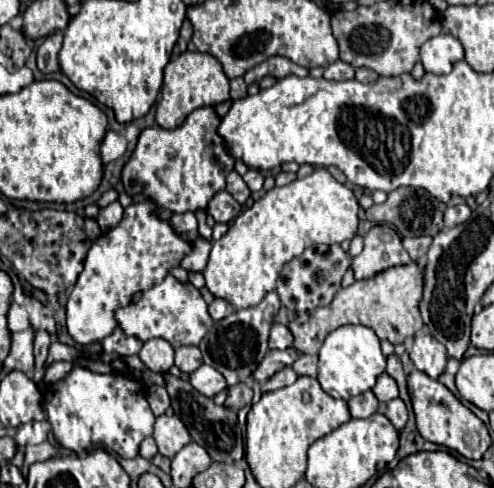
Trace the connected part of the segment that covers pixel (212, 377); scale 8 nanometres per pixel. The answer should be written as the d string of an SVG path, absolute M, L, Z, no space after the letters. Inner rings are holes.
M201 364L191 374L191 386L195 390L199 390L203 396L213 398L217 392L221 392L221 390L227 388L227 382L225 382L225 378L223 378L221 372L217 372L215 368L211 368L207 364Z

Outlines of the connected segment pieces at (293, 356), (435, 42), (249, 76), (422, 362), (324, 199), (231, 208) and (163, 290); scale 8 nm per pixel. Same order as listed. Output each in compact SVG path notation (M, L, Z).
M285 348L285 350L269 350L269 354L265 356L265 360L257 366L253 378L259 382L269 380L277 370L291 366L295 360L299 358L299 352L293 348Z
M451 34L433 36L421 46L421 62L427 72L449 74L459 60L463 60L463 46Z
M275 56L275 58L269 58L269 60L257 64L255 68L251 68L251 70L245 74L245 82L247 82L247 84L253 84L253 82L259 82L263 76L287 78L289 74L293 74L293 62L287 60L287 58Z
M417 334L413 348L409 352L417 370L425 372L431 378L437 378L447 368L447 350L431 334Z
M315 168L313 174L309 174L307 178L293 180L287 186L275 186L273 190L265 192L265 196L257 200L251 208L243 210L229 224L229 230L221 240L213 242L209 264L203 272L205 286L213 296L225 298L235 308L257 306L267 292L275 290L275 282L279 278L283 264L299 256L305 248L313 244L341 244L343 240L351 240L357 234L357 212L359 204L353 192L345 184L339 184L325 168Z
M219 190L207 204L207 214L211 214L215 222L229 224L239 212L241 212L241 204L227 190Z
M167 276L161 284L155 284L153 288L143 292L137 304L129 304L117 310L117 322L131 336L137 336L141 340L165 338L173 348L187 344L197 346L213 326L213 320L207 312L207 304L201 292L191 284L181 284L173 276Z

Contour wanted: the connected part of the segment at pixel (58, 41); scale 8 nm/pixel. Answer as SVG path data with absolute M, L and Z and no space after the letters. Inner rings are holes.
M57 30L53 34L49 34L45 38L45 42L37 48L37 66L41 72L49 74L49 72L57 72L59 70L59 62L57 62L57 54L61 50L63 44L63 32Z

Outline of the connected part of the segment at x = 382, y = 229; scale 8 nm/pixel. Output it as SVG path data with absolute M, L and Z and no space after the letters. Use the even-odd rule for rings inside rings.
M373 226L365 236L365 248L359 256L353 258L353 272L355 280L371 278L391 266L407 264L411 256L401 244L401 236L393 230L393 226Z

